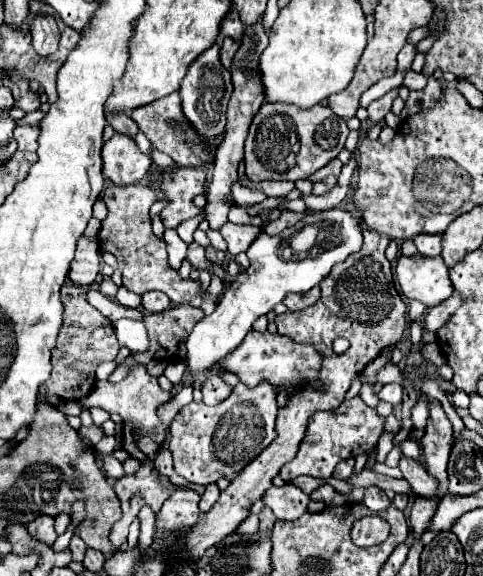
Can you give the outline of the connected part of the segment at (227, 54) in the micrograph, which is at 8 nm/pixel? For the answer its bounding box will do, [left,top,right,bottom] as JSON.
[221,36,239,68]

